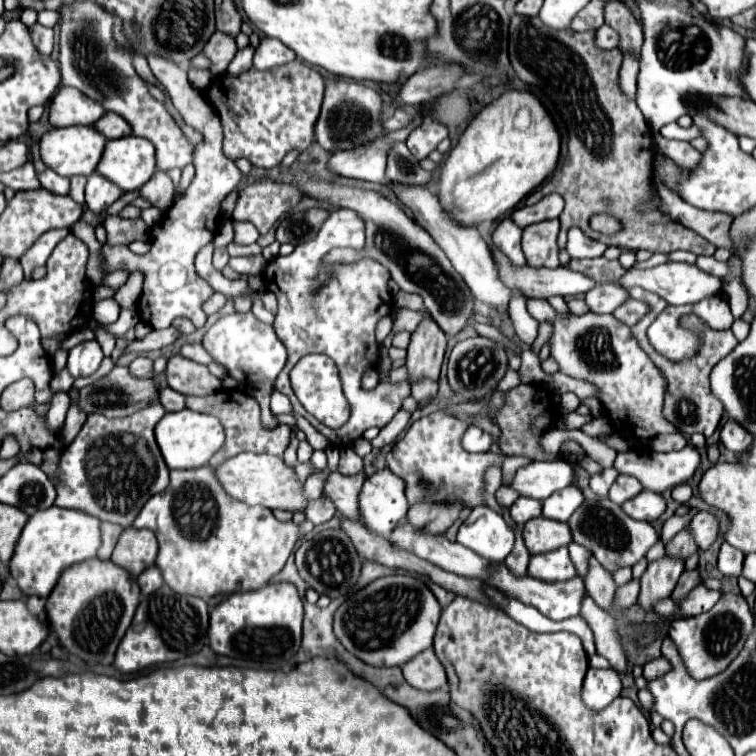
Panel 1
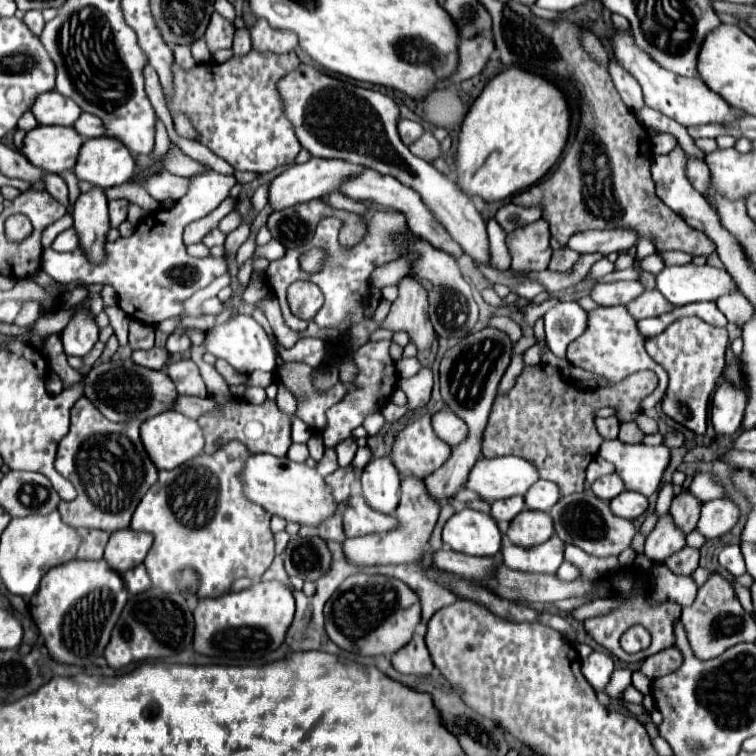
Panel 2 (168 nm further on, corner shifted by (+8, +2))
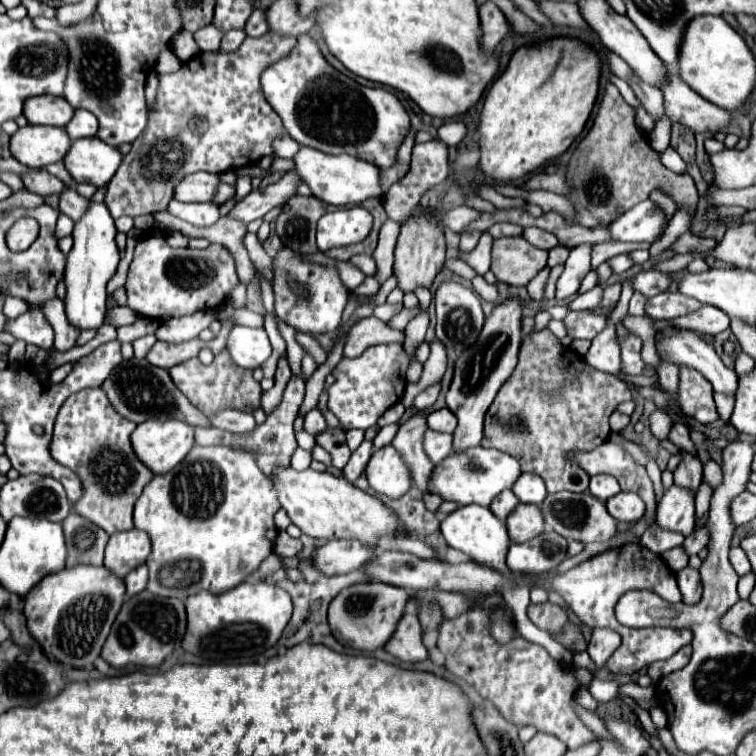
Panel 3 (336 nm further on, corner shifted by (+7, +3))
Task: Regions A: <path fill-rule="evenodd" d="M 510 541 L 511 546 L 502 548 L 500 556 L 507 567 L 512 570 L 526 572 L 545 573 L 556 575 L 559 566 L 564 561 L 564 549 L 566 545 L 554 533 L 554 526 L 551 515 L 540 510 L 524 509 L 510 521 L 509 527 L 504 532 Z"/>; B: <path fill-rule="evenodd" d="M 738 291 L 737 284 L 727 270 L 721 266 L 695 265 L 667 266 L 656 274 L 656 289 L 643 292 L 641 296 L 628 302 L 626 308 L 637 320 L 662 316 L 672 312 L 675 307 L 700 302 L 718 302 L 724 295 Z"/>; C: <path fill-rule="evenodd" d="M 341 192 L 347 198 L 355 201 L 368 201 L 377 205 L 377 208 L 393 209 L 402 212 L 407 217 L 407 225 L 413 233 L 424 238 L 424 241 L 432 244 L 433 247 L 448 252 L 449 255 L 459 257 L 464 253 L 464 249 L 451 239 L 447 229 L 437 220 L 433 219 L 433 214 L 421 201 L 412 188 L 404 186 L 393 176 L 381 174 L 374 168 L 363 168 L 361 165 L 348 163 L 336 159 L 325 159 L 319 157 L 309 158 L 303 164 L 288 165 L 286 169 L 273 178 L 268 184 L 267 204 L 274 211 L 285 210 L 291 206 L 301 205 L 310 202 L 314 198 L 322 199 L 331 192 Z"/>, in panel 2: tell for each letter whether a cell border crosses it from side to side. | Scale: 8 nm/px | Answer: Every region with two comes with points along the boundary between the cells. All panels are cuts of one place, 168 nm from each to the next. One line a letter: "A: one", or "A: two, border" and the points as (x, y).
A: two, border (554, 533), (541, 543), (528, 547), (512, 544)
B: two, border (656, 288), (665, 297), (675, 306)
C: two, border (363, 168), (345, 179), (338, 186), (338, 190)

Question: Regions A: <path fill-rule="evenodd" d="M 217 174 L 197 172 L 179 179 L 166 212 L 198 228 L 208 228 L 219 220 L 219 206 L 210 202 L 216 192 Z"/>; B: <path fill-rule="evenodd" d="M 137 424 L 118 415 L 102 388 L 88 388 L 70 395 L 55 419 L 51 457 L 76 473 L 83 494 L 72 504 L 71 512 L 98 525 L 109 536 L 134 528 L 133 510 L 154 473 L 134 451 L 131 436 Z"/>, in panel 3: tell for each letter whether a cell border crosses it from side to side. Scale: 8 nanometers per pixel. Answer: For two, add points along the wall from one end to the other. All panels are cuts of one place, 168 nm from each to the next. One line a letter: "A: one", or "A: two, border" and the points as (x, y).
A: two, border (173, 199), (189, 202), (209, 202)
B: one

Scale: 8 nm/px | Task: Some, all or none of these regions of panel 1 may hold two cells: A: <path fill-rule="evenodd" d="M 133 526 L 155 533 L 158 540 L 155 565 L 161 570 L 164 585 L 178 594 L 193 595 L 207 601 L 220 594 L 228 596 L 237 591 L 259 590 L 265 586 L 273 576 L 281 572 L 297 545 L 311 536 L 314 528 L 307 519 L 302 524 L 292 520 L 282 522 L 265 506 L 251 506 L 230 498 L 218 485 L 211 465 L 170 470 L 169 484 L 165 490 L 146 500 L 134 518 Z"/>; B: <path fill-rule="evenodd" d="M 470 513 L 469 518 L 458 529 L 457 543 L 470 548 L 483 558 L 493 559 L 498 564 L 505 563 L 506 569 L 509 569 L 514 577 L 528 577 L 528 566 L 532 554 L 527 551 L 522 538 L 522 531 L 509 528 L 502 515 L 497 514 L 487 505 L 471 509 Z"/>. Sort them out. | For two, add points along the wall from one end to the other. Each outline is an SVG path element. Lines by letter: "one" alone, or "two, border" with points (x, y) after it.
A: one
B: two, border (514, 529), (514, 543), (511, 551), (503, 560), (504, 562)

